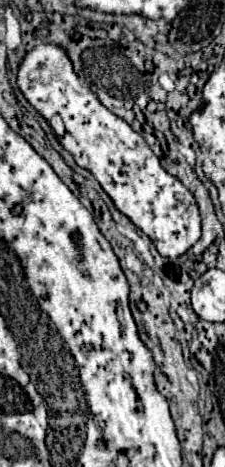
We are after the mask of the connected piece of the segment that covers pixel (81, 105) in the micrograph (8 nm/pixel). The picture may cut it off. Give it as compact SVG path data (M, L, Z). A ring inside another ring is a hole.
M42 43L30 49L20 61L16 83L26 101L44 119L50 119L54 113L62 115L66 125L64 137L68 139L62 139L64 149L68 149L80 167L96 177L118 211L152 239L160 255L174 259L198 241L200 211L194 195L160 165L160 159L152 153L142 135L110 113L98 101L96 93L80 85L64 47Z

